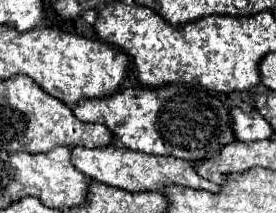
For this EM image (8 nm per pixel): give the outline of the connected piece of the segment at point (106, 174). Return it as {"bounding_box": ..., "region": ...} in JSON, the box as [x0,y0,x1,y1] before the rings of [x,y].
{"bounding_box":[71,145,221,193],"region":[[[109,145],[109,147],[99,147],[99,149],[87,149],[87,147],[73,147],[71,149],[71,159],[81,173],[93,177],[99,183],[113,185],[125,191],[163,191],[169,185],[183,185],[183,187],[193,187],[193,189],[205,189],[211,193],[219,193],[221,187],[199,177],[197,171],[193,169],[191,163],[177,159],[177,157],[153,157],[147,153],[137,153],[119,145]]]}

